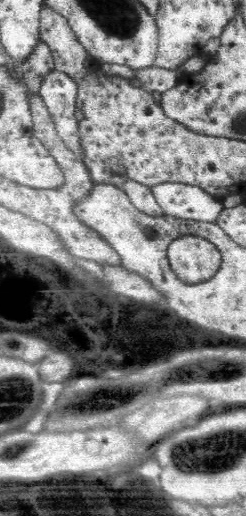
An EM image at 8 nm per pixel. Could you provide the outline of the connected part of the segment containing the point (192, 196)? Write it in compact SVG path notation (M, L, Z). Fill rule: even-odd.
M169 182L150 188L161 210L182 220L213 223L225 207L225 204L197 186Z

